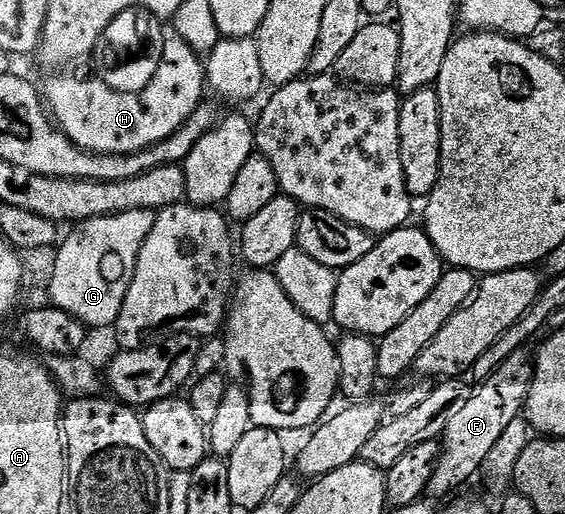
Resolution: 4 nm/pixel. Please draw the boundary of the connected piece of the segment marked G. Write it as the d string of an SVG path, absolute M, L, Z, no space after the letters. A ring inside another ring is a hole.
M135 209L79 222L73 228L76 230L65 241L63 238L55 250L56 262L48 281L51 304L74 315L93 330L103 325L115 326L136 270L140 249L155 222L156 213L151 209Z

